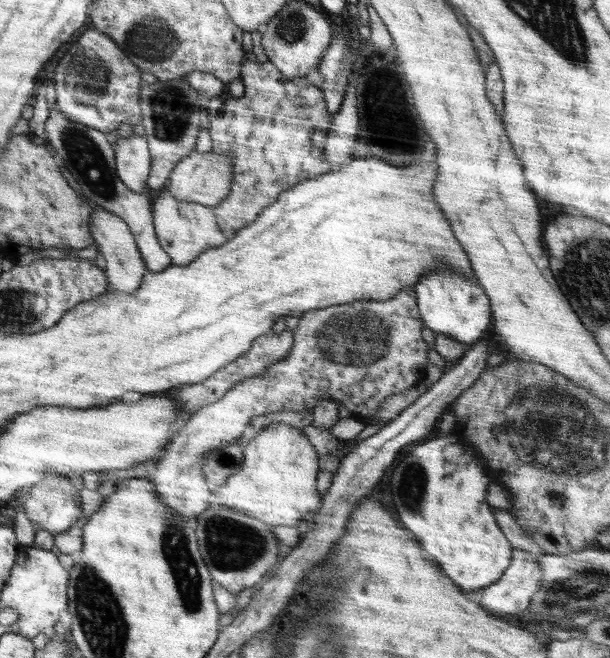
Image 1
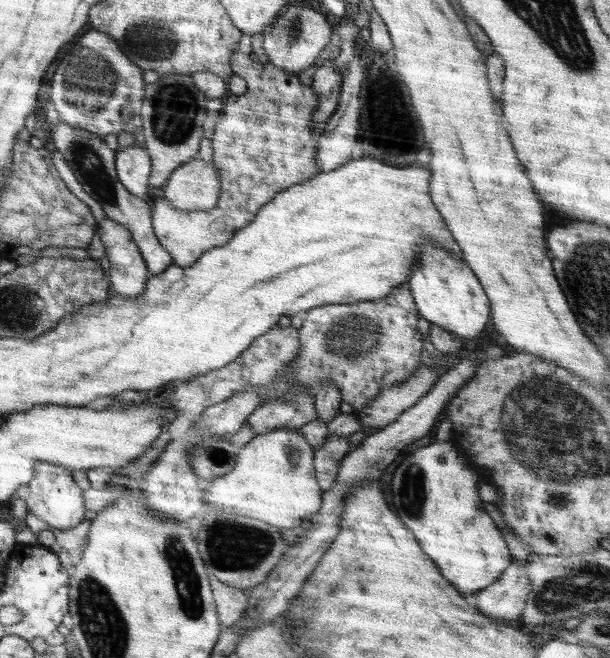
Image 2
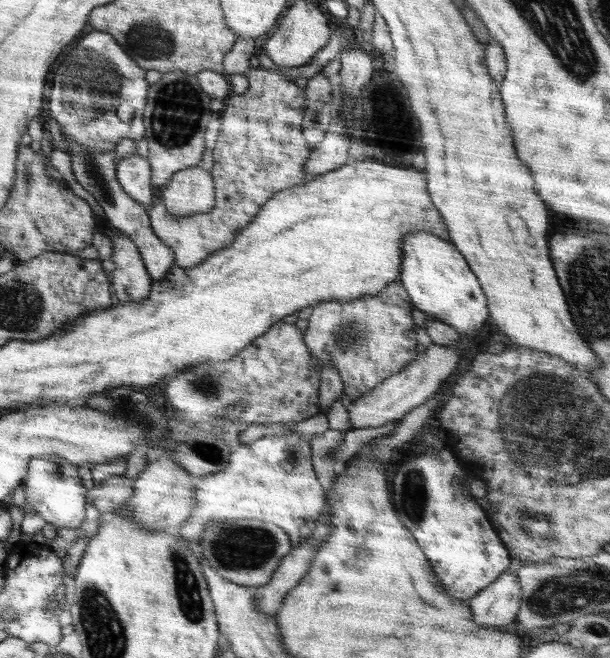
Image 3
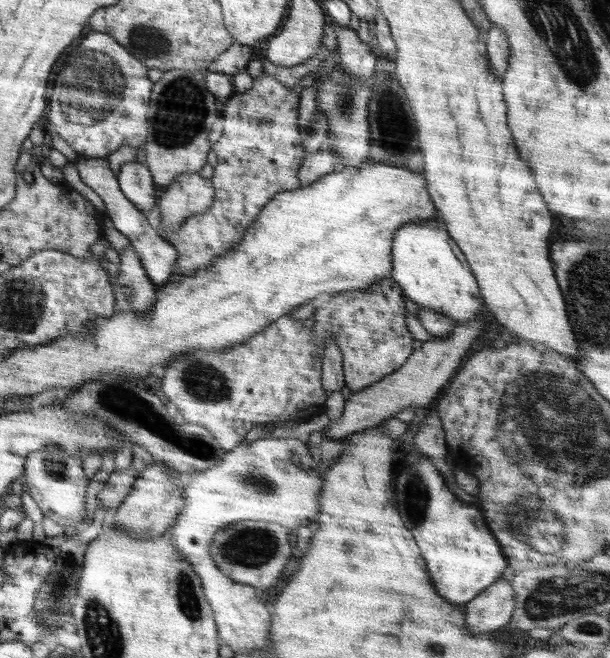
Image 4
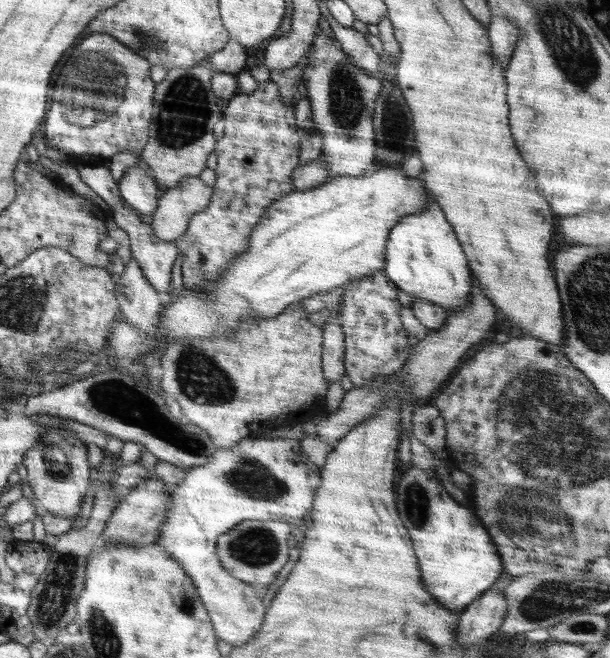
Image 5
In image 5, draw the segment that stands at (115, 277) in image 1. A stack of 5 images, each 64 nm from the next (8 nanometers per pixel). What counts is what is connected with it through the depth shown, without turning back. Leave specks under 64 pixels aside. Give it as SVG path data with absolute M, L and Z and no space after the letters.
M133 258L124 265L124 268L122 278L115 287L120 315L149 337L153 337L164 308L162 295L148 284L144 273Z

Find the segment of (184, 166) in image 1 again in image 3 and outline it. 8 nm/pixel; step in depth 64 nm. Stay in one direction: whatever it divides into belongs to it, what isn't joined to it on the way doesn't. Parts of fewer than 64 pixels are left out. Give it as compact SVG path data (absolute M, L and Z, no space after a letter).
M199 164L175 172L158 200L162 202L162 209L177 220L194 213L208 212L216 204L212 173Z

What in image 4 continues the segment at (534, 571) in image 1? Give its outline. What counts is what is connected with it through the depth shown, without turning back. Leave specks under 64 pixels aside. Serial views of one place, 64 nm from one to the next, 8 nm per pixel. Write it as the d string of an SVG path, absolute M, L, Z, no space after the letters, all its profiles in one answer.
M501 576L464 604L465 623L469 631L475 635L490 634L506 626L514 613L514 595L511 582Z

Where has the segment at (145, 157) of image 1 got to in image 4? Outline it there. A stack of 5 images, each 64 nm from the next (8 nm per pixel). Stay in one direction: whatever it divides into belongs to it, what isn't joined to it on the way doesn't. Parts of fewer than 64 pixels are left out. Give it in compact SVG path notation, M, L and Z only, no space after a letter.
M134 161L122 164L117 175L120 190L138 209L145 212L157 206L155 182L145 162Z

